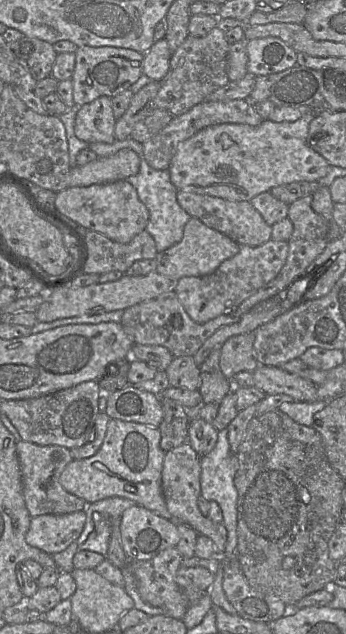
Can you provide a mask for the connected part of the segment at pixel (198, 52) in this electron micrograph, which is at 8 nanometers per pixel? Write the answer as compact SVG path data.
M217 26L203 37L189 35L172 53L168 73L159 81L160 88L153 100L153 108L164 109L175 117L186 113L215 90L225 86L230 81L227 73L229 50L225 33Z

